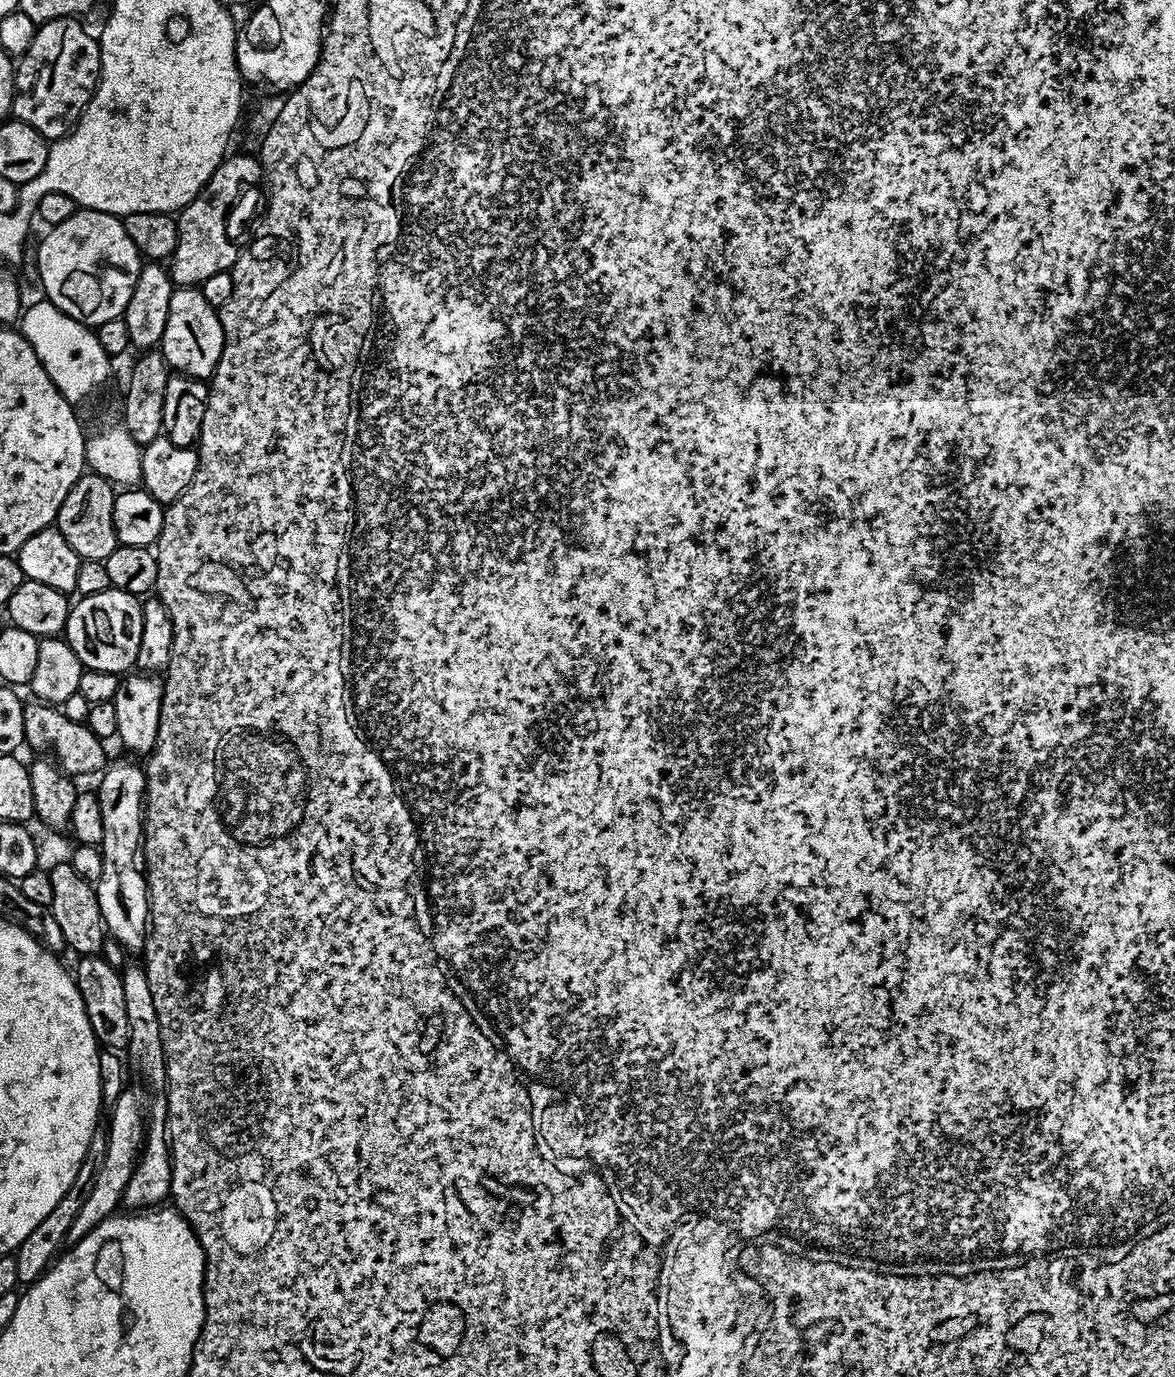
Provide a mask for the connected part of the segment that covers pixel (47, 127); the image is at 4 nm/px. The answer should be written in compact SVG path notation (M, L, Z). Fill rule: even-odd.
M67 16L39 25L30 50L19 57L14 68L11 115L26 122L26 126L34 126L49 142L61 140L72 131L100 81L97 37L93 33L91 36L80 23L77 17Z

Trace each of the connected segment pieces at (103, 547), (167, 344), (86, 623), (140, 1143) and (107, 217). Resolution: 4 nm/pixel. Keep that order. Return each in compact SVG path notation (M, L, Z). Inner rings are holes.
M89 471L78 478L66 494L66 502L56 515L54 526L74 546L74 550L81 560L105 560L114 554L118 546L114 534L114 502L116 501L117 489L106 478L102 478L97 472Z
M199 287L176 288L170 298L170 318L166 318L166 330L158 345L164 360L173 373L193 376L207 381L218 366L224 349L224 331L217 308L210 306Z
M111 587L102 594L80 596L71 605L68 614L66 641L73 648L85 669L93 668L99 672L124 674L135 665L138 658L138 645L142 642L142 604L137 597Z
M132 1086L125 1087L116 1099L116 1103L111 1105L112 1117L108 1120L106 1127L106 1143L104 1146L104 1156L100 1159L100 1168L93 1178L93 1189L90 1196L83 1203L77 1217L70 1224L67 1239L75 1242L81 1240L98 1222L102 1222L108 1216L117 1211L116 1207L121 1207L124 1191L130 1180L130 1174L134 1170L137 1160L140 1158L140 1150L144 1147L146 1135L146 1096Z
M80 208L70 214L66 222L53 224L45 232L48 233L36 252L36 268L40 271L40 284L44 287L46 299L79 324L99 326L102 322L121 319L130 302L130 294L134 294L142 267L142 255L124 229L123 219L98 210Z

